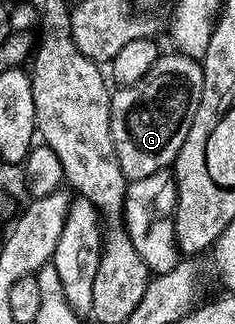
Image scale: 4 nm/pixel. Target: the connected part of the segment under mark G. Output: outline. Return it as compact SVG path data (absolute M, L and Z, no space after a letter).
M162 54L135 85L117 87L110 101L111 139L125 178L149 177L176 159L203 97L204 66L189 55Z

